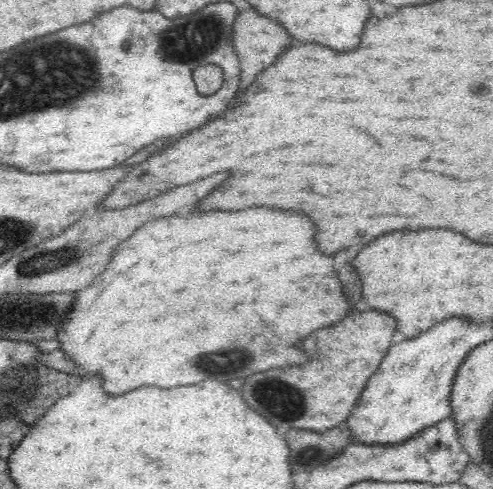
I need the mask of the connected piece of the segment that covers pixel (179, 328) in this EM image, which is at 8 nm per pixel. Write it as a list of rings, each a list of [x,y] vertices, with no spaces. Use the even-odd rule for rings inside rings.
[[[275,207],[193,211],[189,215],[171,215],[145,223],[125,241],[117,249],[109,269],[77,295],[71,321],[61,327],[57,339],[85,375],[101,373],[105,391],[123,395],[131,391],[131,387],[137,389],[141,385],[179,387],[209,379],[213,373],[203,371],[199,365],[209,353],[227,353],[235,349],[249,353],[251,361],[239,371],[239,377],[267,371],[257,369],[261,365],[261,355],[255,353],[273,351],[277,345],[283,345],[283,349],[287,345],[297,345],[303,341],[301,337],[327,327],[327,323],[345,319],[347,313],[349,301],[335,275],[333,255],[319,251],[315,245],[315,223],[305,215],[297,211],[279,211]]]

